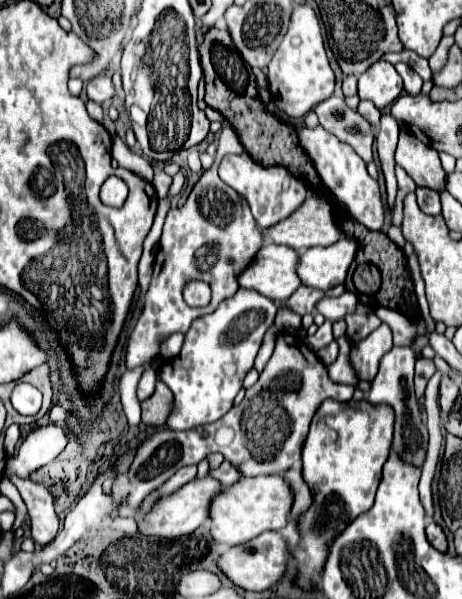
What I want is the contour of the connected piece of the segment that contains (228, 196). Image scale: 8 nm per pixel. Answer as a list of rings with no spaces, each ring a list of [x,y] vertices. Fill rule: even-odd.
[[[223,126],[215,162],[209,170],[203,170],[201,178],[193,186],[181,208],[171,208],[165,218],[161,246],[155,254],[151,284],[145,292],[145,310],[129,336],[127,368],[141,366],[145,360],[153,360],[159,354],[161,338],[181,332],[185,334],[191,322],[203,314],[211,314],[221,300],[237,292],[237,274],[251,264],[257,250],[263,244],[263,234],[251,216],[249,204],[217,176],[217,166],[225,154],[241,154],[243,146],[231,126]],[[191,280],[203,280],[211,286],[211,302],[203,308],[191,308],[183,300],[183,286]]]

